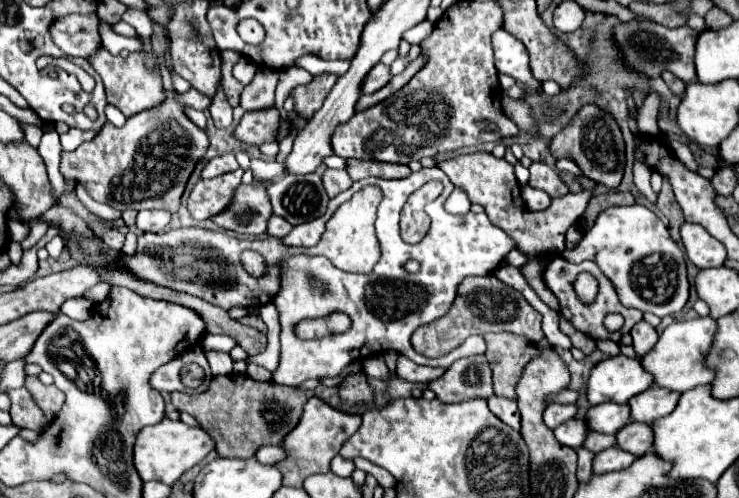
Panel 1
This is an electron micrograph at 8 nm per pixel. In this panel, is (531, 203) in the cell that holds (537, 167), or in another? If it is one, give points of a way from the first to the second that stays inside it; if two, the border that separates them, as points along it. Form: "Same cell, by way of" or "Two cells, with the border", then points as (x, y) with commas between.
Two cells, with the border (528, 184), (532, 186), (532, 188), (544, 190), (544, 192), (547, 192), (553, 199)

